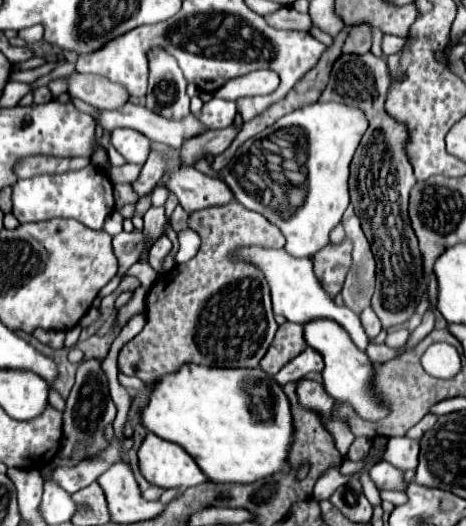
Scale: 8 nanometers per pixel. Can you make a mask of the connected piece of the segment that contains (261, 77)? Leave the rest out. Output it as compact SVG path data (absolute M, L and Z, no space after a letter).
M253 71L243 77L237 77L233 81L227 81L221 89L215 91L215 97L237 101L241 97L253 97L253 95L267 95L275 91L279 85L279 77L273 71Z

